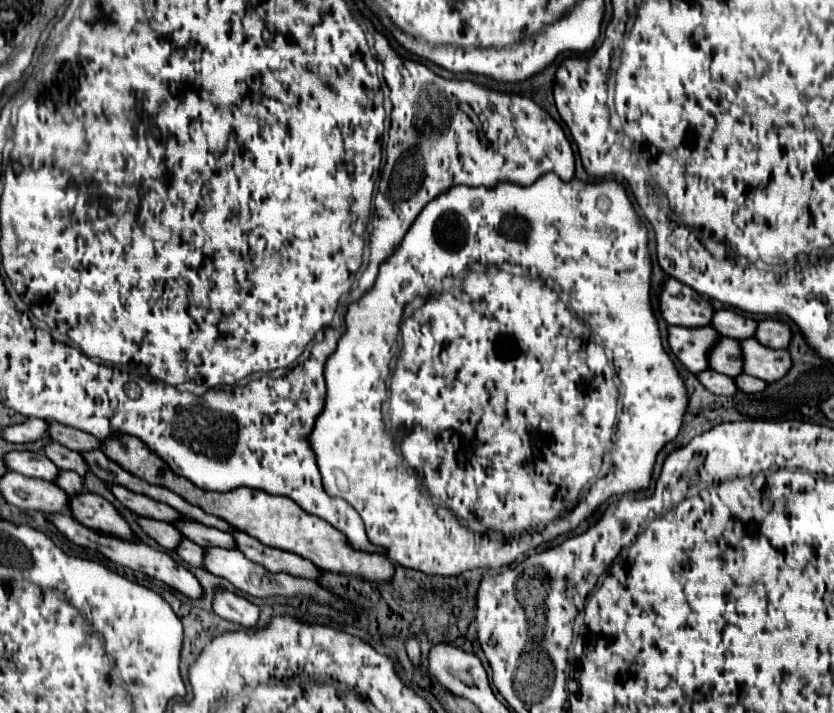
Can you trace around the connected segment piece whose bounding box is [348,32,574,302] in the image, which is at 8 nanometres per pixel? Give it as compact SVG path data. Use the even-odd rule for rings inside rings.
M374 32L374 48L376 56L382 64L382 79L390 88L390 100L392 100L392 122L390 122L390 138L386 146L386 162L380 170L380 178L374 188L374 212L372 212L372 222L370 222L370 262L366 270L360 272L360 279L351 289L348 301L359 300L368 288L374 284L374 278L378 274L378 266L382 260L386 260L396 244L402 242L404 234L408 232L410 224L414 218L420 214L420 210L434 200L440 192L446 192L454 184L466 184L466 186L496 186L498 182L514 182L522 186L534 184L542 174L554 172L562 180L572 180L574 176L574 152L572 146L562 130L562 126L552 120L552 116L542 110L534 100L524 98L520 94L506 94L492 90L488 86L480 84L448 84L446 78L436 76L432 70L426 66L406 60L398 56L388 40ZM468 104L488 138L488 144L480 144L476 126L470 122L470 116L462 110L462 106Z

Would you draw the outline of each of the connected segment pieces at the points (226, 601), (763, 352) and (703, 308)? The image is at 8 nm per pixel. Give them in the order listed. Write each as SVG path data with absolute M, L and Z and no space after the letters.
M218 590L214 598L214 612L230 622L236 622L244 628L254 628L260 618L260 608L246 600L244 596L238 596L234 592Z
M754 338L742 342L742 354L744 354L744 372L768 382L784 378L788 374L788 368L792 366L790 352L786 348L772 350L768 346L762 346Z
M668 278L660 294L660 312L672 326L698 328L712 322L714 306L690 286Z

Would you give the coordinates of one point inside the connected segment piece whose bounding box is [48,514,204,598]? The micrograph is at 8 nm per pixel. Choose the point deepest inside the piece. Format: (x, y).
(159, 565)

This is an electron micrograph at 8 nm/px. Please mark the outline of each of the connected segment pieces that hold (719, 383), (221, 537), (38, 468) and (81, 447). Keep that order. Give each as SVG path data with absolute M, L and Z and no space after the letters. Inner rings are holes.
M712 370L700 372L700 374L698 374L698 380L700 380L700 382L702 382L710 392L714 392L714 394L732 396L732 394L738 392L734 378L724 376L724 374L718 374L718 372L712 372Z
M180 520L180 522L174 524L174 526L180 528L180 532L182 532L188 540L192 540L192 542L204 546L204 548L210 548L210 546L236 548L236 542L232 540L232 534L222 532L222 530L218 530L218 528L210 528L210 526L204 526L204 524L200 524L200 522L194 522L194 520Z
M10 452L4 456L4 462L14 472L48 482L54 482L60 474L60 468L56 468L56 464L52 464L44 454L36 452Z
M50 422L48 436L54 442L60 442L62 446L66 446L70 450L76 450L76 452L90 452L90 450L100 450L102 448L102 440L94 438L92 434L70 428L70 426L64 426L64 424L58 424L58 422Z

